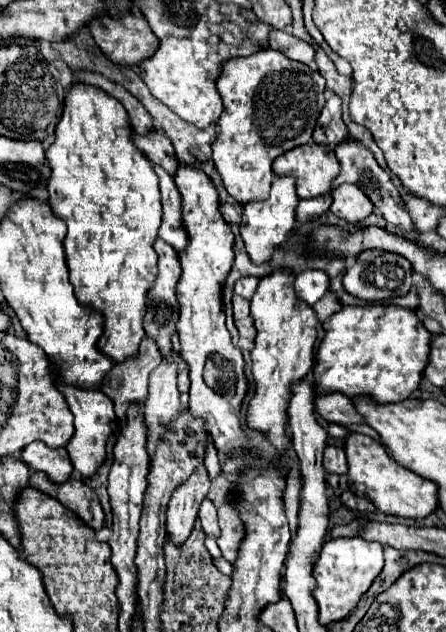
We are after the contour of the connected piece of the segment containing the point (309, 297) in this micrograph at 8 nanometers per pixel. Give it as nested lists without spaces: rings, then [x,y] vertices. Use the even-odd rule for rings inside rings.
[[[306,269],[302,273],[296,275],[294,281],[296,287],[296,295],[306,301],[308,305],[314,305],[324,293],[328,293],[330,289],[330,277],[326,271],[320,269]]]

